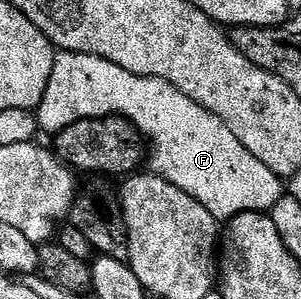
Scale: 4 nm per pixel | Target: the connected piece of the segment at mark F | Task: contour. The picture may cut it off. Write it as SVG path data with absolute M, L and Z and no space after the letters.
M72 51L56 54L47 88L37 108L38 130L58 133L82 119L104 119L106 115L126 119L149 143L151 141L155 154L149 157L150 170L205 205L216 221L226 221L241 213L270 212L285 196L284 180L273 173L269 165L261 165L261 161L257 161L257 157L253 157L253 153L249 153L249 149L233 137L233 133L216 115L185 97L185 93L165 80L134 75L121 69L121 65L113 65L101 57L78 55Z

